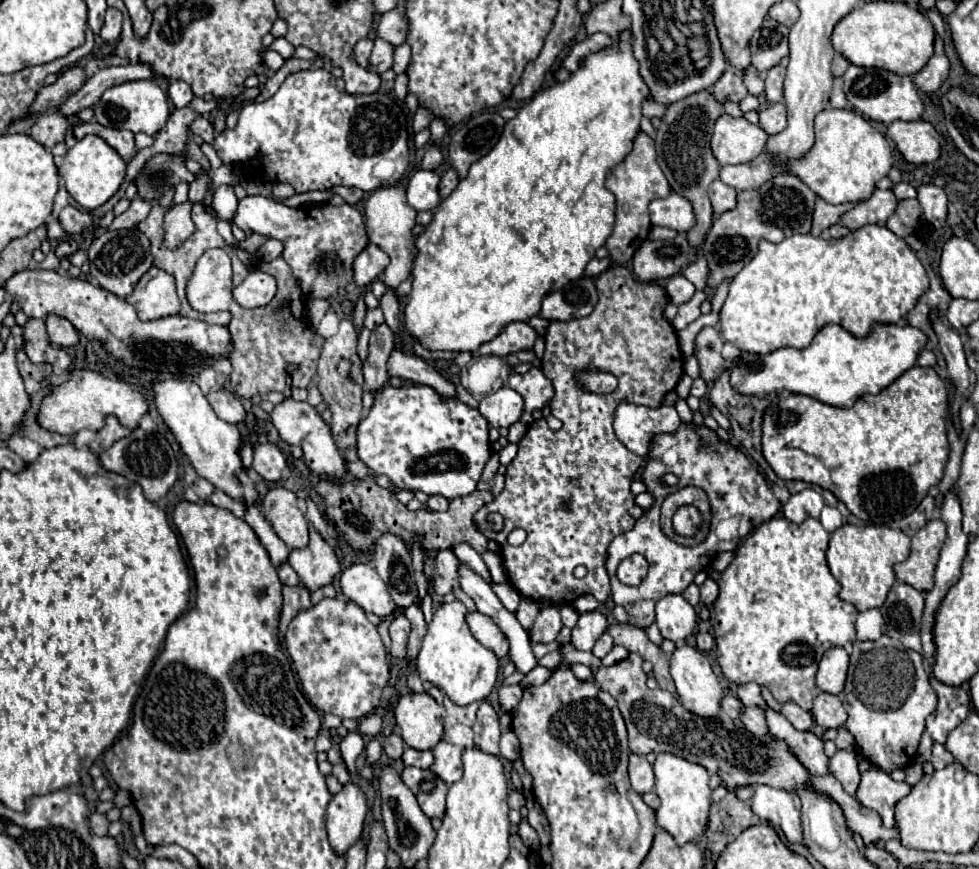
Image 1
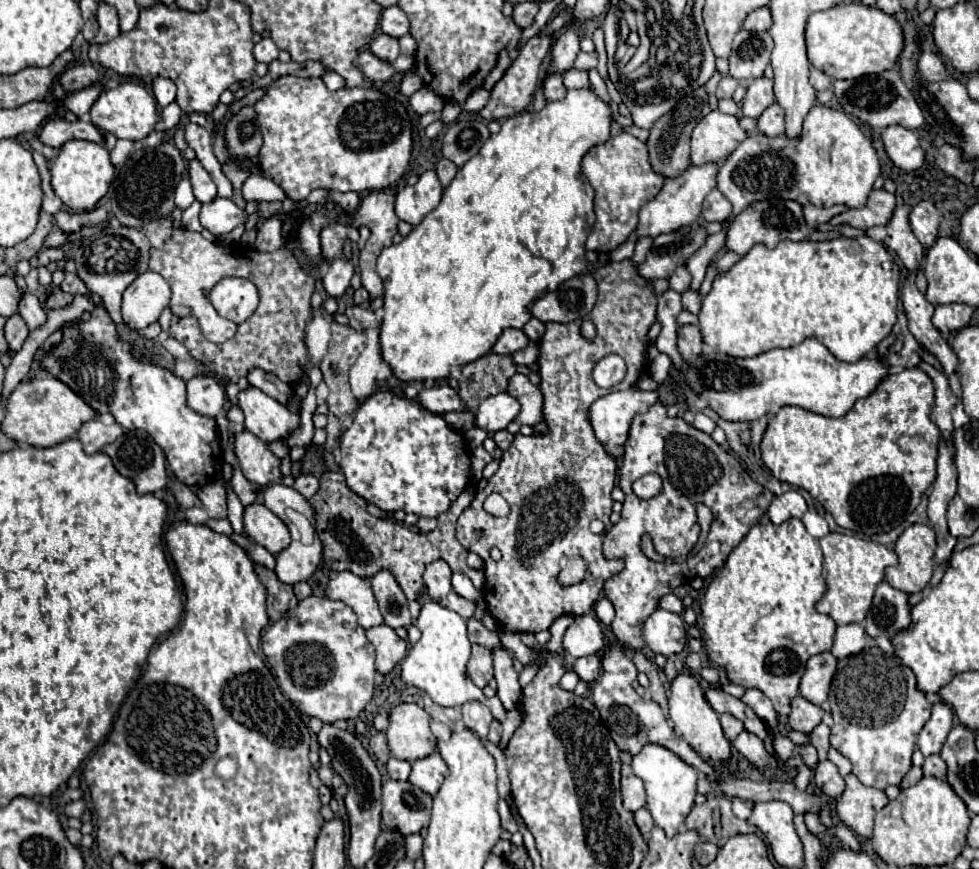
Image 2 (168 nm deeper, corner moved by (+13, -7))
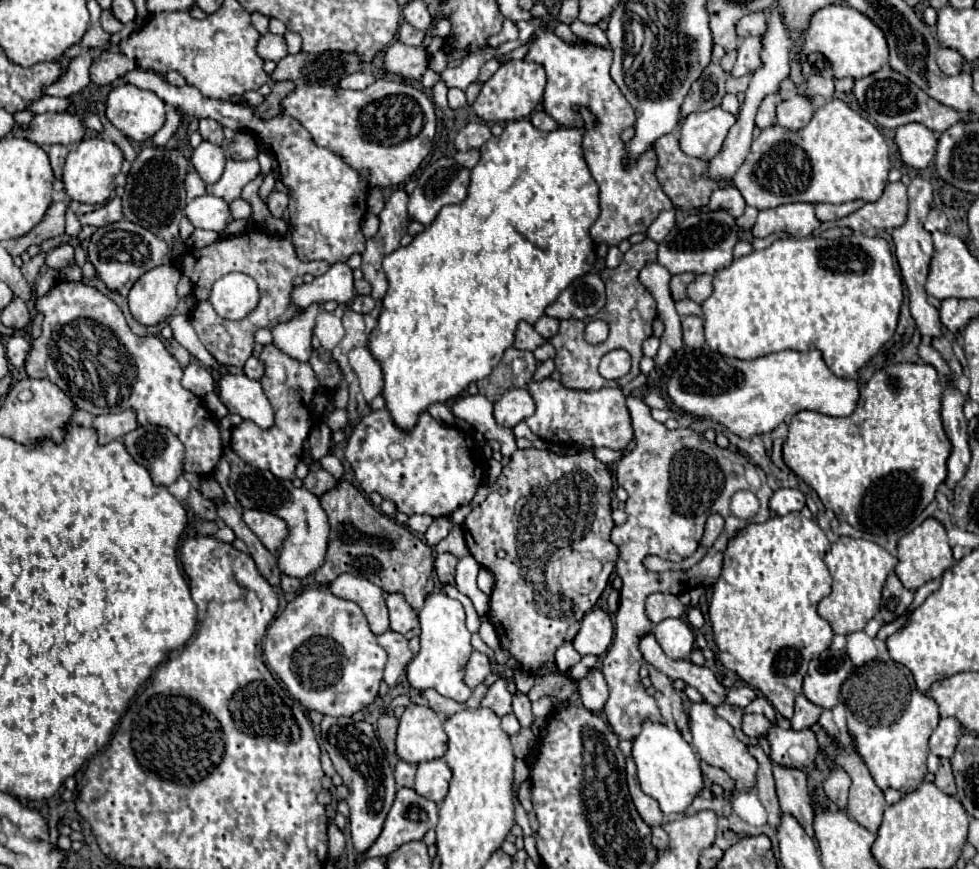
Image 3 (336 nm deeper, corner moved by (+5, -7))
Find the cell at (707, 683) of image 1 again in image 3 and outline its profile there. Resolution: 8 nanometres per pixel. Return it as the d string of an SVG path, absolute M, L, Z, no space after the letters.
M693 702L689 708L689 730L693 734L693 748L709 766L725 770L737 784L739 792L749 792L755 782L757 760L749 754L747 746L735 738L735 732L727 720L723 720L715 708L707 702Z

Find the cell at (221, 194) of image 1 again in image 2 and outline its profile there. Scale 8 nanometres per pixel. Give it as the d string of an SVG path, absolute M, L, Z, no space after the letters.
M197 158L189 160L189 178L191 178L193 194L201 204L211 202L211 198L217 196L215 182L211 180L211 176L207 174L207 170L201 166L201 162Z

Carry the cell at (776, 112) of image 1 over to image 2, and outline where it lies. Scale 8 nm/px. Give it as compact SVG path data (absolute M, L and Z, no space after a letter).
M771 104L757 120L759 132L767 136L781 136L785 132L785 112L779 104Z

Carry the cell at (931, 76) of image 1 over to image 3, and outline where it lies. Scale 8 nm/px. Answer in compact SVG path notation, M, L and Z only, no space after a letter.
M939 48L937 50L937 66L941 68L943 74L947 74L947 76L959 74L961 64L963 64L963 58L957 50L951 50L951 48Z

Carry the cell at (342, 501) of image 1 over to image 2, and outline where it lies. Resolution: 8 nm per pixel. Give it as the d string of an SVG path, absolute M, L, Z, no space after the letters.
M325 472L321 476L321 488L317 494L309 498L311 506L317 514L315 530L323 542L323 560L327 568L333 568L335 572L349 570L357 574L359 578L373 578L377 572L387 570L395 576L397 584L405 592L407 600L417 600L421 592L425 590L423 584L423 572L425 568L435 560L445 560L453 572L467 574L475 588L483 588L483 572L471 570L467 566L467 550L459 546L455 538L455 522L459 514L471 504L473 492L465 490L453 504L447 514L439 516L439 526L431 534L417 532L405 524L389 522L383 518L377 518L367 512L367 502L359 498L357 494L351 494L351 490L345 484L345 478L341 472Z

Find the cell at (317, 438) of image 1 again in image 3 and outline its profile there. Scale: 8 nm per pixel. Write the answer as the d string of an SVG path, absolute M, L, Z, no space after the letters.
M225 374L217 380L219 398L231 414L239 414L243 420L255 422L259 428L269 430L275 424L275 412L269 398L263 394L261 382L243 374Z

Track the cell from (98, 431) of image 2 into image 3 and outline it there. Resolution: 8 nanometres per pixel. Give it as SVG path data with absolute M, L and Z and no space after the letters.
M123 410L119 414L95 416L95 420L93 420L93 428L97 432L101 446L107 444L107 442L113 442L113 440L121 440L127 432L135 430L137 426L139 424L137 424L133 410Z

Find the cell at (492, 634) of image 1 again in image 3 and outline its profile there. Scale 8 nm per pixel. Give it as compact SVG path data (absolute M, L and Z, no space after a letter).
M475 650L475 652L471 654L471 658L469 658L467 668L465 668L465 684L467 684L469 688L475 688L475 686L477 686L479 682L483 682L491 672L493 672L493 668L491 668L489 656Z

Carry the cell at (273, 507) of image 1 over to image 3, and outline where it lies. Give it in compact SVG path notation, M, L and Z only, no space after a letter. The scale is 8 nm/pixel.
M245 510L243 520L269 552L275 554L283 546L283 538L287 538L287 522L279 516L265 510Z

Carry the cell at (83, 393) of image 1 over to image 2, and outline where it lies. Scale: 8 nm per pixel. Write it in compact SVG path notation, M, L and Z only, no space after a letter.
M31 378L23 380L9 396L5 404L5 418L1 422L1 432L15 440L17 444L49 448L67 438L73 438L79 426L87 420L97 418L91 406L87 406L71 388L63 386L57 378Z

